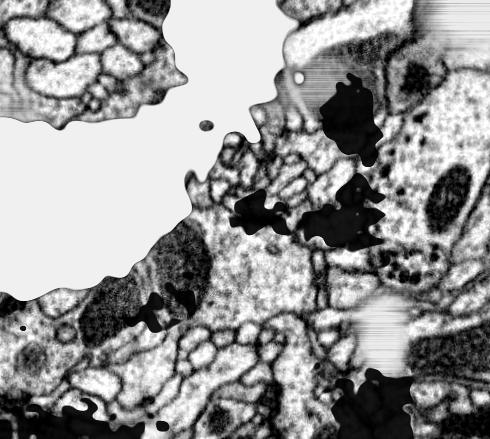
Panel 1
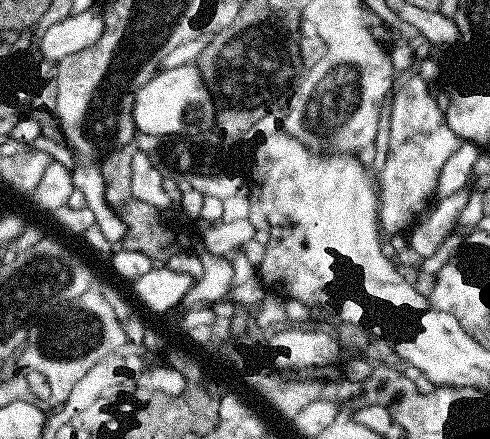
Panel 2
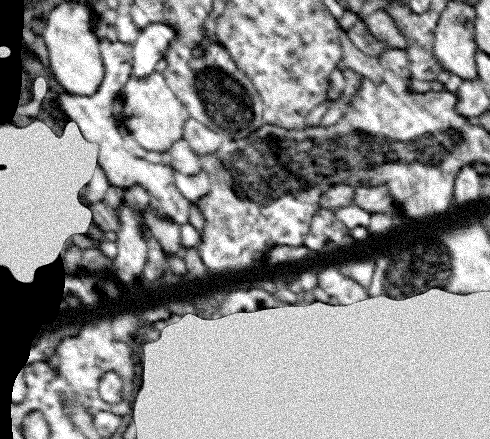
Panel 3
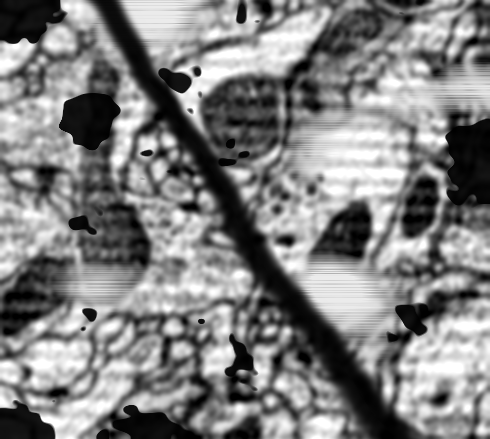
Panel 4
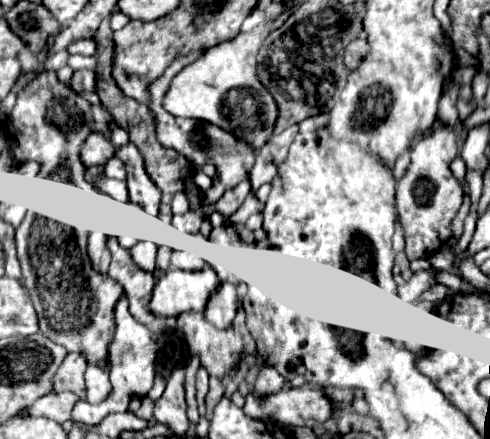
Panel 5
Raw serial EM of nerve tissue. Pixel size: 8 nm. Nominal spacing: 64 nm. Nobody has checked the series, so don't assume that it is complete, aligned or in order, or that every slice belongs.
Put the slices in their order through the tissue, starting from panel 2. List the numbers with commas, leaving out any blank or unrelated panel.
2, 5, 3, 4, 1

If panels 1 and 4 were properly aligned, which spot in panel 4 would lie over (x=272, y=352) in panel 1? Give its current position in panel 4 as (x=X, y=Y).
(x=198, y=346)

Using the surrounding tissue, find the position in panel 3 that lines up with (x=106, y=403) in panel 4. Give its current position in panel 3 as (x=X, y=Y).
(x=115, y=173)

